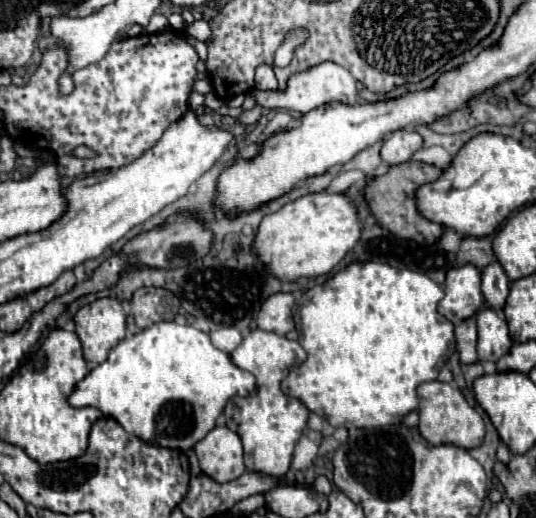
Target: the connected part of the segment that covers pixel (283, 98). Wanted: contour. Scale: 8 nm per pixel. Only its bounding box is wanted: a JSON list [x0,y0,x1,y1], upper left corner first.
[251,62,357,114]

